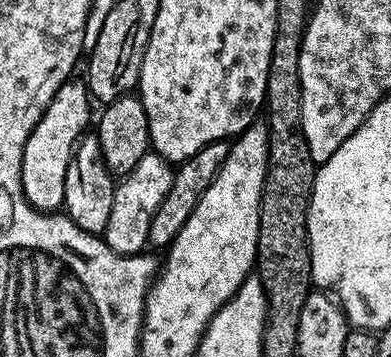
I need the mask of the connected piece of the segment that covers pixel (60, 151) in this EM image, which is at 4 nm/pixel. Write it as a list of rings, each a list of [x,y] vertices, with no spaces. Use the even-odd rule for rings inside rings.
[[[70,80],[64,82],[55,92],[51,104],[43,112],[39,124],[27,136],[27,144],[23,148],[23,164],[21,165],[21,183],[25,199],[36,210],[57,212],[65,205],[65,181],[67,168],[71,164],[73,147],[81,141],[83,135],[90,129],[89,102],[91,95],[84,81]]]

